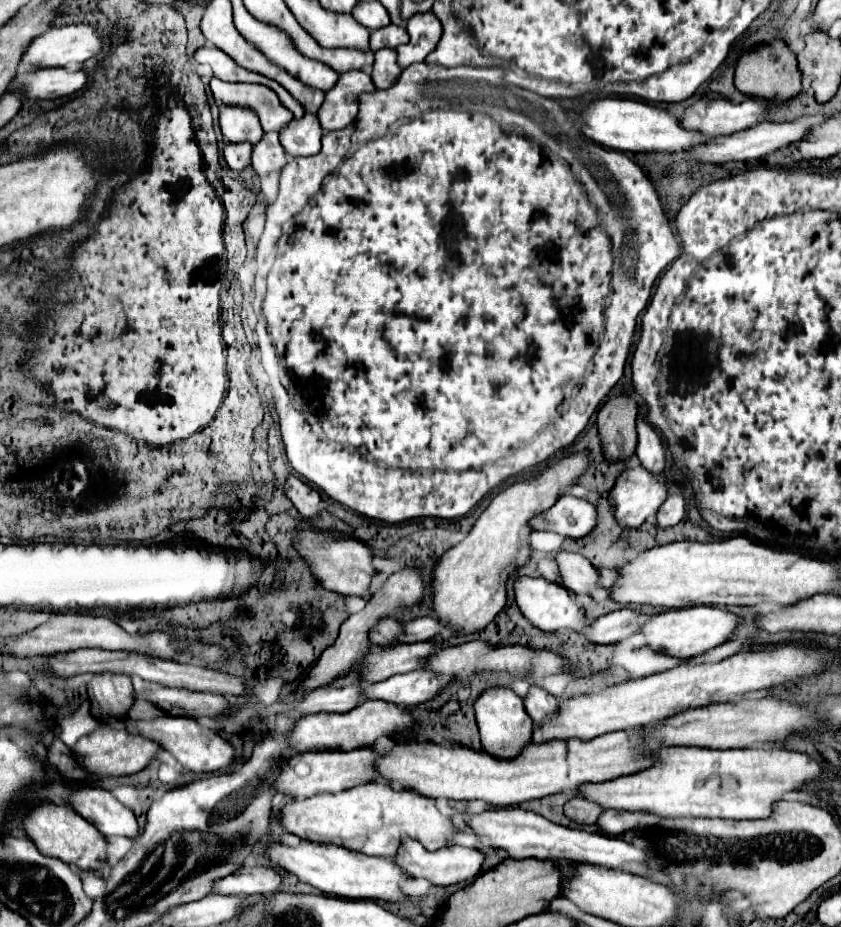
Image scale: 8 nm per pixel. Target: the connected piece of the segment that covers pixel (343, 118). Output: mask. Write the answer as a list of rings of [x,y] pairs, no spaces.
[[[355,70],[341,74],[335,88],[331,88],[331,92],[325,92],[325,100],[317,112],[321,128],[325,132],[331,132],[349,126],[357,116],[357,96],[361,92],[373,90],[375,86],[365,72]]]

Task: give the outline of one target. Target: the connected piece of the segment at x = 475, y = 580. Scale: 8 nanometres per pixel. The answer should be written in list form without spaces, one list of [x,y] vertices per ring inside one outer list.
[[[571,454],[559,464],[549,466],[533,480],[517,482],[499,492],[483,510],[471,532],[457,546],[449,548],[433,568],[433,614],[457,634],[473,634],[483,630],[507,602],[507,580],[519,566],[529,560],[529,520],[551,508],[559,492],[577,482],[587,470],[587,454]]]

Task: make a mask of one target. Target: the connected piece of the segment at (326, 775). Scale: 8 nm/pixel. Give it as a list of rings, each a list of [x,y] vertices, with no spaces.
[[[361,746],[351,752],[327,750],[327,752],[297,754],[291,760],[283,762],[281,776],[277,776],[277,780],[275,780],[275,792],[289,794],[295,800],[305,800],[305,798],[321,794],[321,792],[341,792],[341,790],[349,790],[359,784],[379,780],[377,772],[375,772],[375,758],[377,758],[377,754],[369,746]]]

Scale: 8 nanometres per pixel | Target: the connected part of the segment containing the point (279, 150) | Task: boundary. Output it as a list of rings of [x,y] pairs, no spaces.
[[[265,132],[263,140],[253,146],[253,170],[263,178],[269,172],[281,172],[281,168],[287,164],[287,156],[283,152],[283,146],[279,142],[277,132]]]

